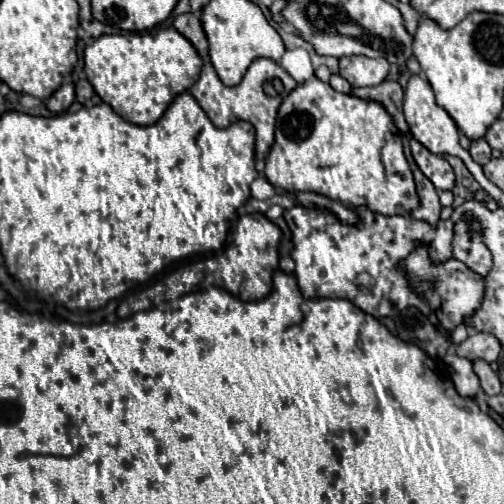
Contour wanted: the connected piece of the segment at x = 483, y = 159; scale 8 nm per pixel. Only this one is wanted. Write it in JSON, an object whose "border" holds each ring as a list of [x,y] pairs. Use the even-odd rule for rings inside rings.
{"border":[[[474,140],[470,146],[470,156],[474,162],[478,162],[480,166],[484,166],[492,156],[490,156],[490,146],[484,140]]]}

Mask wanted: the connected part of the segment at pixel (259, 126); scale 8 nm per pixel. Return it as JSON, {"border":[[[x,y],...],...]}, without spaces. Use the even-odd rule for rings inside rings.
{"border":[[[256,58],[250,68],[246,70],[244,78],[240,84],[236,86],[226,86],[220,82],[214,66],[210,62],[204,64],[202,72],[200,72],[200,78],[192,84],[190,88],[190,94],[196,98],[196,102],[200,104],[200,108],[206,112],[206,116],[212,120],[214,126],[218,128],[226,128],[230,126],[232,122],[236,120],[246,120],[250,122],[254,128],[256,128],[256,156],[258,158],[264,158],[268,148],[272,146],[274,142],[274,124],[276,124],[276,112],[278,112],[278,106],[282,102],[282,98],[296,86],[296,80],[284,72],[272,58]],[[278,78],[282,82],[282,92],[270,96],[266,86],[272,84],[272,80]]]}

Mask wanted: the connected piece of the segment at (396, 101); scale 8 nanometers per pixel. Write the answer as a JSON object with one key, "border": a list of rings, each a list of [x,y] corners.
{"border":[[[384,80],[378,86],[370,86],[370,88],[352,88],[350,94],[364,100],[380,102],[388,110],[388,114],[394,118],[398,130],[404,136],[408,136],[408,126],[402,114],[402,86],[396,80]]]}

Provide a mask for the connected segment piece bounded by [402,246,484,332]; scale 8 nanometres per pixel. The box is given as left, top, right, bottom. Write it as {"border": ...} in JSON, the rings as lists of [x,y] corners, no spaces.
{"border":[[[418,246],[404,262],[402,268],[406,270],[406,274],[410,276],[410,280],[414,282],[416,290],[420,294],[424,294],[424,298],[428,300],[428,304],[432,306],[432,310],[438,316],[438,322],[452,332],[458,324],[464,322],[466,316],[470,316],[482,302],[482,294],[484,294],[484,282],[482,276],[468,270],[462,262],[450,258],[446,264],[434,266],[428,258],[428,250],[426,246]]]}

